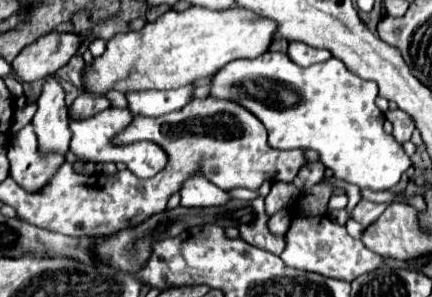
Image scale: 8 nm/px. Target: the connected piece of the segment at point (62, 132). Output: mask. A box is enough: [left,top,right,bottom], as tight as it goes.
[34,77,70,153]

